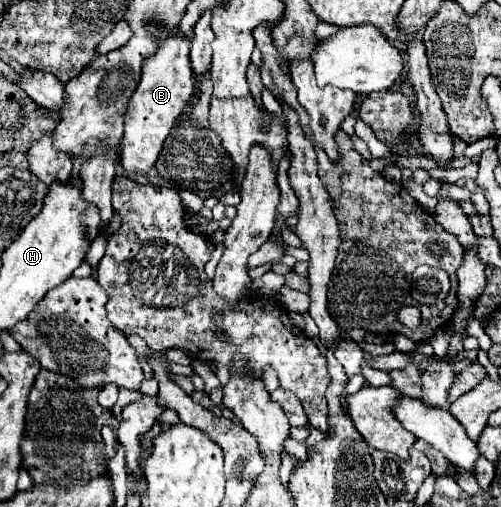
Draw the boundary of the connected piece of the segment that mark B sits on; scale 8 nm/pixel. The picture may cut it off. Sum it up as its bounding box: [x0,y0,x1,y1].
[120,36,194,174]

